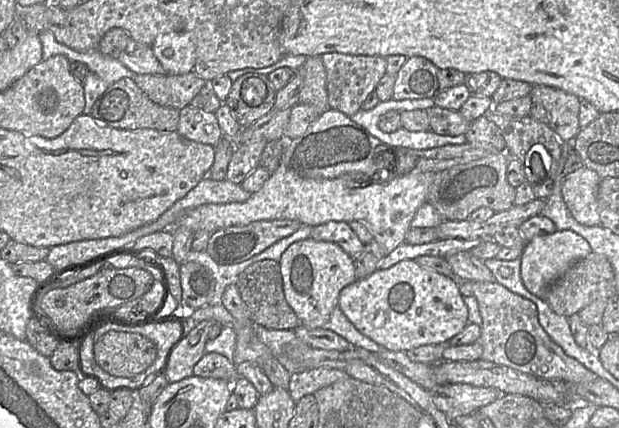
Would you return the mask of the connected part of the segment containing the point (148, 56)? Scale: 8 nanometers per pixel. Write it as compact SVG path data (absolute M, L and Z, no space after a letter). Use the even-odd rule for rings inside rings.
M130 40L117 58L135 74L164 75L165 71L155 57L151 46Z

